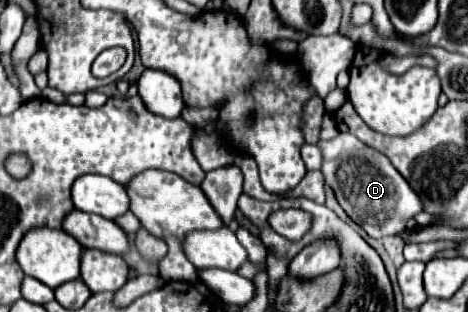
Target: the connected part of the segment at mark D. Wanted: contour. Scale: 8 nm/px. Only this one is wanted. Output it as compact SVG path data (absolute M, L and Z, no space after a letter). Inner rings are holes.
M339 133L331 141L319 141L323 149L323 175L325 183L335 191L335 197L343 211L365 229L373 239L387 235L397 235L405 231L409 219L423 211L421 197L411 189L411 185L401 177L401 173L391 165L391 161L367 147L351 133Z

